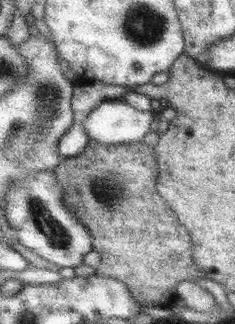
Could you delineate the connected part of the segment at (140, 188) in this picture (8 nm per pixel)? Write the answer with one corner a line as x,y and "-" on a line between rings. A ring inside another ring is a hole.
94,140
79,156
67,158
56,169
62,183
67,187
65,200
70,209
96,237
95,250
100,251
103,257
103,264
98,273
126,282
142,306
160,303
170,307
180,297
179,285
182,281
198,281
208,277
208,273
194,259
196,245
188,227
178,219
178,213
170,207
170,203
158,193
160,160
156,146
144,141
105,144

